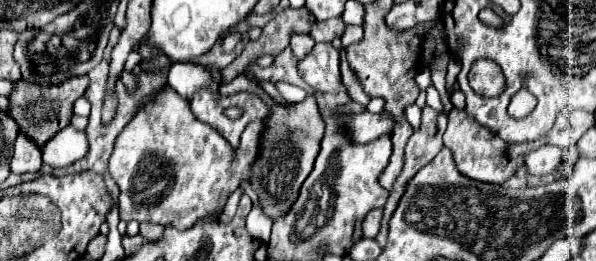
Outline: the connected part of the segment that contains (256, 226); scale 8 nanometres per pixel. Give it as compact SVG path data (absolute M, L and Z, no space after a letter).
M248 181L241 183L240 187L244 190L244 193L251 197L251 201L253 201L253 209L251 209L251 213L247 215L247 231L249 231L253 237L257 237L257 239L261 239L261 241L267 243L269 233L271 233L271 223L273 223L273 219L271 219L271 217L263 217L263 211L261 211L261 207L259 207L259 199L257 199L257 195L251 191L251 185Z

